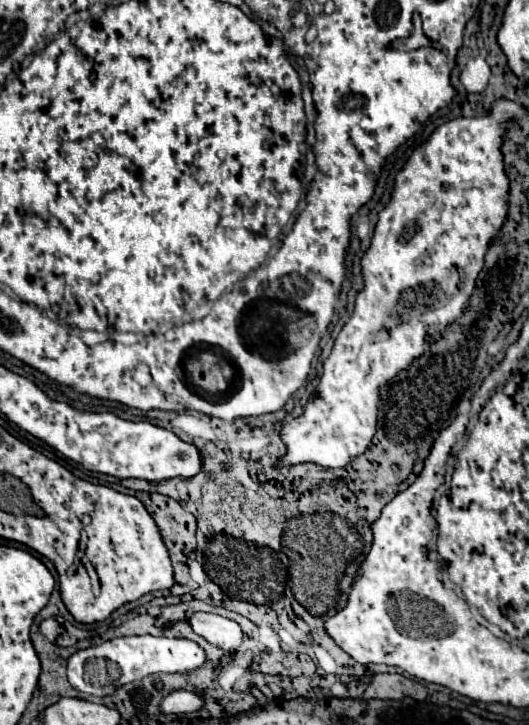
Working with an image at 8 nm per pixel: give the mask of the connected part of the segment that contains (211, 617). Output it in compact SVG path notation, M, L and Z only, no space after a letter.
M196 612L189 623L198 636L222 650L238 648L242 642L242 628L234 620L212 613Z

